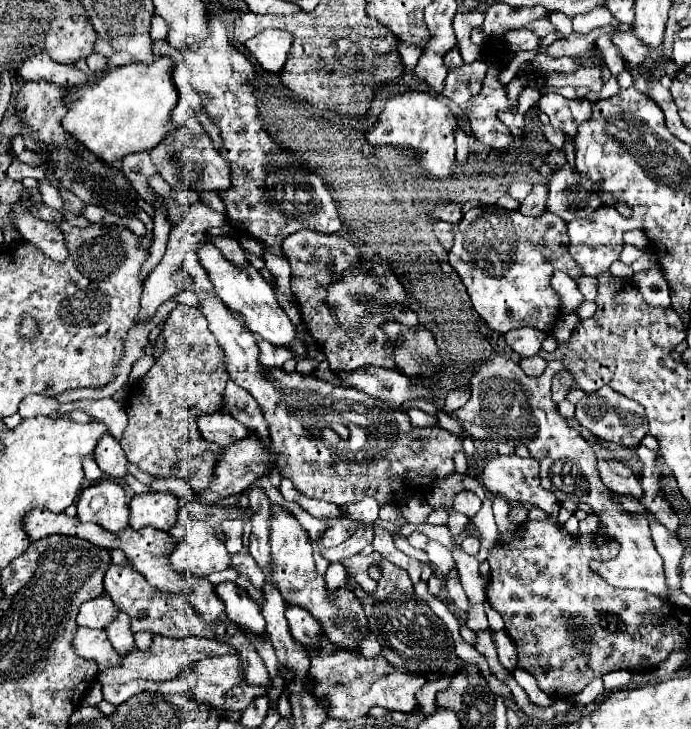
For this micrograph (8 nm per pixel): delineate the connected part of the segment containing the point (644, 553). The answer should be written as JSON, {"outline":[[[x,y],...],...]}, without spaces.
{"outline":[[[492,355],[480,365],[472,365],[466,377],[470,381],[472,395],[480,395],[480,415],[458,415],[458,419],[472,439],[488,439],[506,443],[510,447],[524,445],[532,457],[538,457],[542,487],[552,491],[560,503],[582,501],[590,505],[590,509],[598,515],[606,535],[616,539],[622,547],[618,557],[612,561],[591,561],[590,567],[594,572],[602,575],[614,587],[646,589],[662,599],[668,599],[662,557],[652,543],[646,517],[640,513],[624,511],[612,491],[604,487],[596,467],[598,457],[594,447],[566,423],[566,419],[558,413],[558,405],[550,399],[550,381],[560,371],[560,365],[560,361],[548,363],[540,377],[528,377],[518,363],[504,355]]]}

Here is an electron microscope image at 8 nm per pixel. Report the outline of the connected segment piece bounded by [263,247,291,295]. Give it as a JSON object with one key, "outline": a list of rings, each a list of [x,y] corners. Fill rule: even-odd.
{"outline":[[[267,247],[263,254],[266,261],[266,268],[278,279],[278,291],[280,293],[290,293],[291,267],[284,255],[276,255]]]}

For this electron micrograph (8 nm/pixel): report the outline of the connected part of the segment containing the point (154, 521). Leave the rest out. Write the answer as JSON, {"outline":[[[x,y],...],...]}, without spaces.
{"outline":[[[142,493],[134,495],[128,507],[134,529],[154,525],[156,529],[168,531],[178,513],[178,497],[174,493]]]}

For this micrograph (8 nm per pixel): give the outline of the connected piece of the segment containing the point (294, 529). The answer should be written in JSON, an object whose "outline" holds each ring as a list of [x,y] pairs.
{"outline":[[[271,504],[270,545],[272,545],[272,581],[280,587],[282,597],[288,603],[300,603],[306,611],[310,611],[322,625],[324,633],[332,643],[342,645],[348,651],[358,651],[358,643],[362,633],[360,629],[368,627],[368,619],[364,615],[362,603],[358,601],[352,589],[340,593],[336,601],[326,599],[326,581],[316,573],[314,557],[312,557],[312,541],[302,525],[294,519],[294,515],[276,504]]]}

